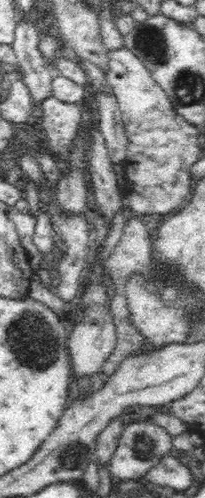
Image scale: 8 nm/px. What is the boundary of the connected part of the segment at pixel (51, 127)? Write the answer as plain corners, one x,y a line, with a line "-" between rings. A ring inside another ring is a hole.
51,96
41,104
42,116
38,119
39,129
50,146
51,154
67,155
73,138
81,124
80,103
69,104

